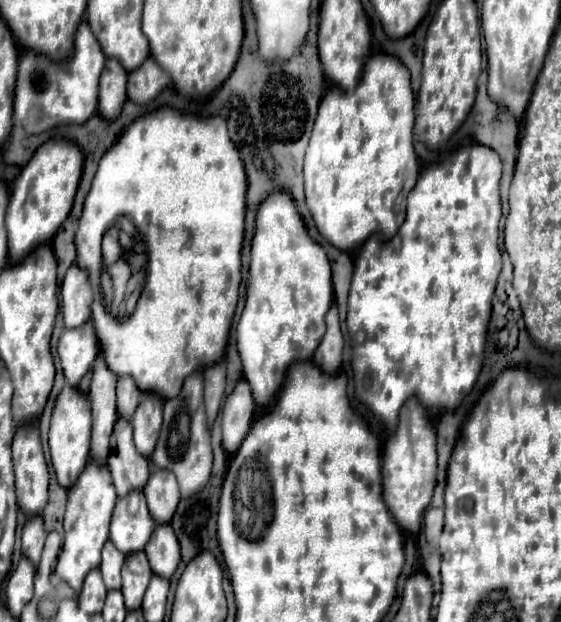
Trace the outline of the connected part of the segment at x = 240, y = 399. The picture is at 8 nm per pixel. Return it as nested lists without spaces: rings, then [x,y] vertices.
[[[241,378],[235,386],[235,390],[227,396],[225,406],[223,406],[223,446],[231,454],[239,444],[243,442],[243,436],[247,434],[247,428],[253,422],[255,414],[255,400],[251,386],[245,378]]]

